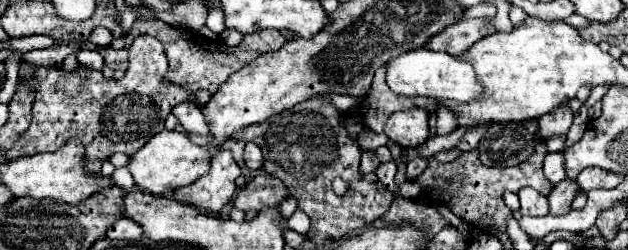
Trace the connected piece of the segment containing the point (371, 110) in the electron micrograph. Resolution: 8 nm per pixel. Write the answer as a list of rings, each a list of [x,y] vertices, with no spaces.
[[[381,65],[375,71],[369,95],[363,101],[365,125],[374,133],[383,133],[387,117],[395,111],[409,109],[409,107],[425,107],[427,111],[435,111],[437,101],[425,99],[425,97],[399,97],[399,95],[395,95],[393,91],[389,91],[389,85],[385,83],[385,69]]]

